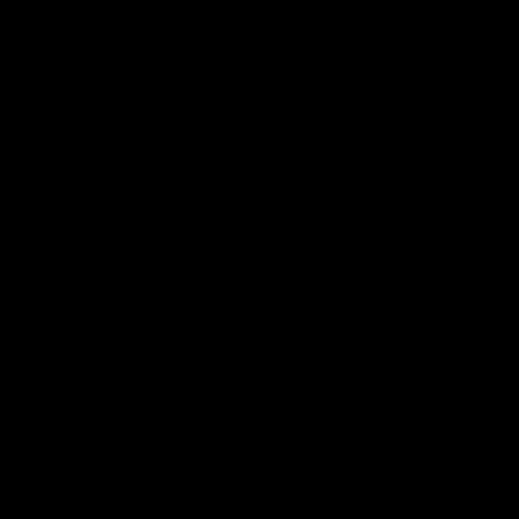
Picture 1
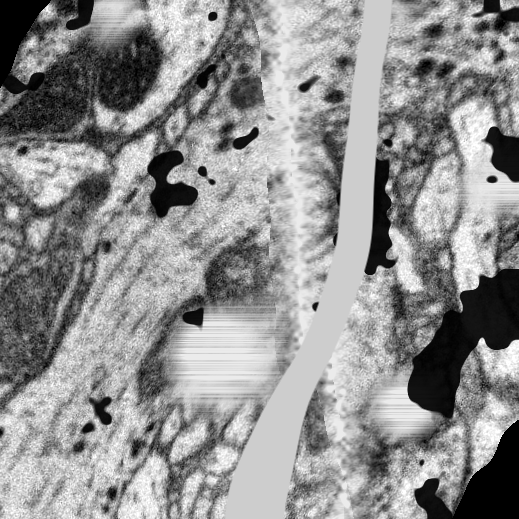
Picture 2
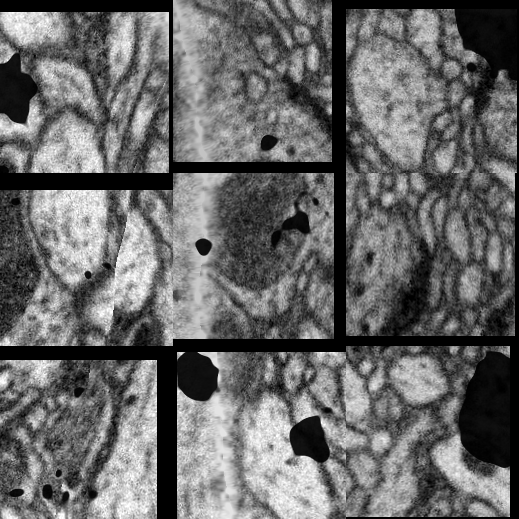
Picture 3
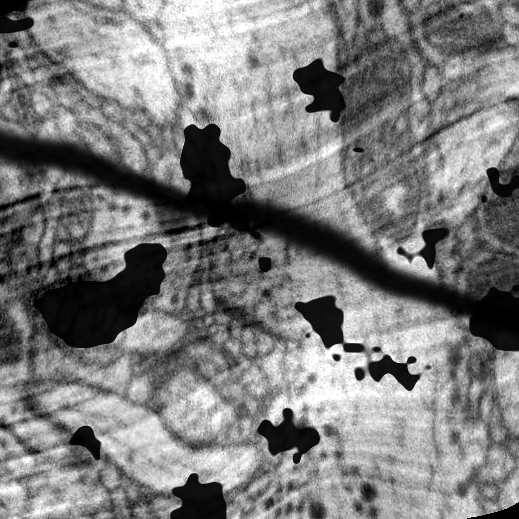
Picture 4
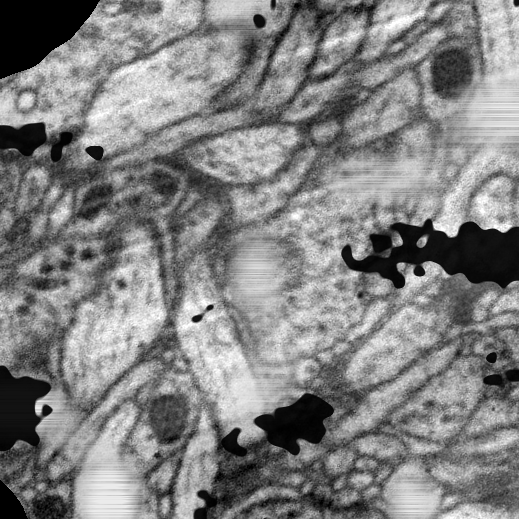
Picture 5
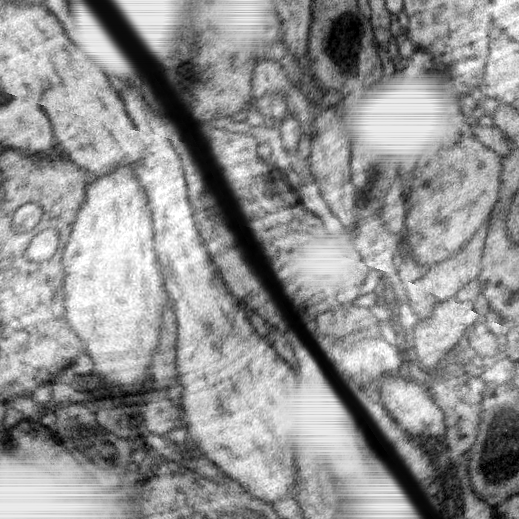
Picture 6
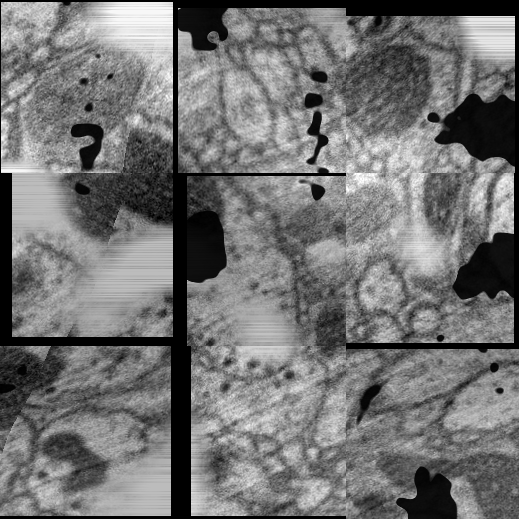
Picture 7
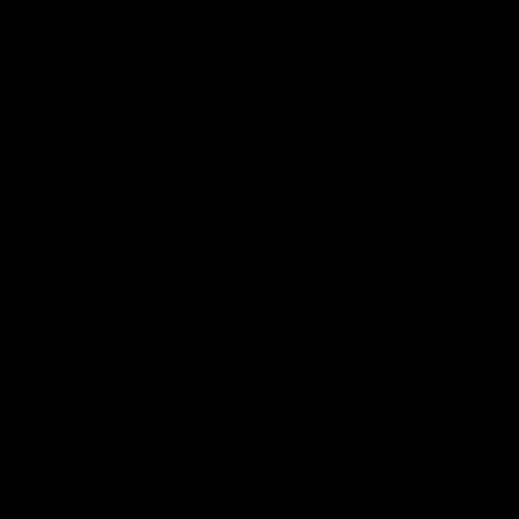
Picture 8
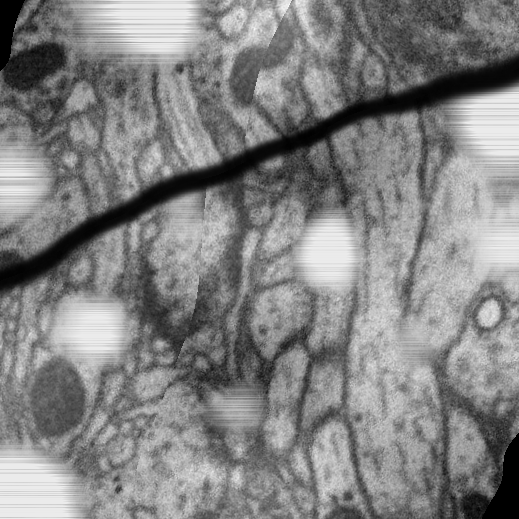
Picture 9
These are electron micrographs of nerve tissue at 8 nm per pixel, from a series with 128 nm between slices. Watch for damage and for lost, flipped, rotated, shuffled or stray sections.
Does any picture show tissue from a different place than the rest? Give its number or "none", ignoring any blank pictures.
7

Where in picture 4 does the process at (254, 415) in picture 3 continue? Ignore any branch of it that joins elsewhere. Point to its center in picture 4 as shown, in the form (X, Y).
(107, 53)

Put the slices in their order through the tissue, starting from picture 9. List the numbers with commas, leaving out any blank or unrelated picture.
9, 6, 5, 3, 2, 4

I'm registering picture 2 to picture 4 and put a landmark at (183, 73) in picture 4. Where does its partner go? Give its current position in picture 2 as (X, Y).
(126, 477)

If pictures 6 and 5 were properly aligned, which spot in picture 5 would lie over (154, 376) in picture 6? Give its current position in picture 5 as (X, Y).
(83, 196)

